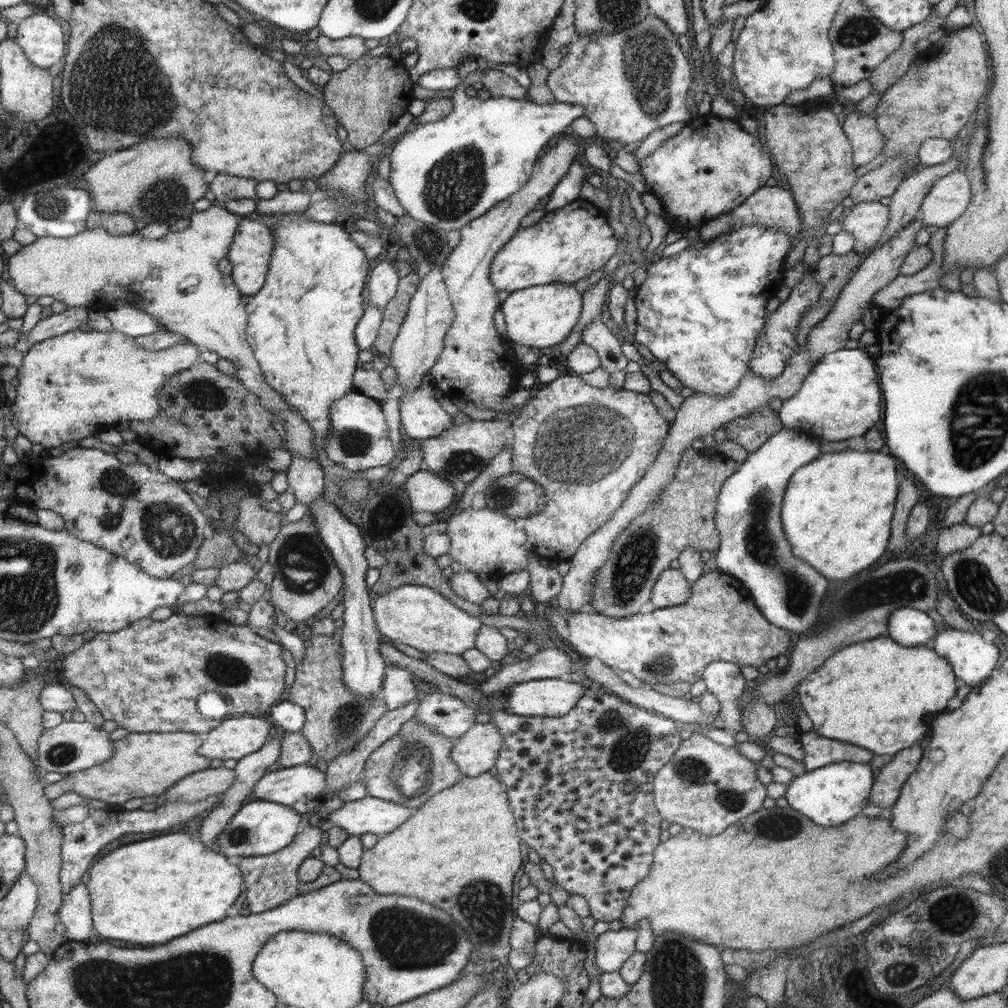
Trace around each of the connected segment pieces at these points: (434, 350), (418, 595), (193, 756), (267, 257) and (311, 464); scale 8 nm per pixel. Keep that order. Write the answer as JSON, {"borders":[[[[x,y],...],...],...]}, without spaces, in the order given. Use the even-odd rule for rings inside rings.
{"borders":[[[[440,267],[434,268],[421,280],[410,302],[408,316],[393,344],[391,366],[396,370],[398,383],[404,388],[404,393],[414,392],[422,378],[436,364],[437,358],[444,352],[446,333],[457,316],[441,270]]],[[[402,585],[388,594],[374,597],[373,616],[382,638],[407,644],[423,653],[446,653],[461,657],[474,649],[480,620],[472,618],[454,602],[440,596],[433,587]]],[[[180,731],[129,733],[123,739],[114,741],[115,756],[111,760],[47,785],[46,795],[52,801],[68,792],[76,792],[83,797],[102,800],[114,806],[127,803],[132,798],[158,797],[184,777],[210,768],[211,759],[200,754],[205,738],[206,734]]],[[[240,219],[237,236],[234,237],[232,248],[230,248],[226,257],[233,266],[230,276],[236,284],[237,290],[240,291],[242,295],[247,294],[251,298],[265,285],[275,246],[274,234],[270,232],[270,228],[267,224]]],[[[290,454],[291,464],[287,472],[289,488],[297,502],[307,506],[312,504],[324,492],[324,471],[316,460],[302,458],[298,454]]]]}

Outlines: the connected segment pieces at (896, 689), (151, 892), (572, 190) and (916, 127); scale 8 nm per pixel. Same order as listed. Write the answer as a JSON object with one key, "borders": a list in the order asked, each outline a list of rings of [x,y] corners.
{"borders":[[[[884,634],[884,638],[848,646],[814,671],[796,687],[793,695],[813,722],[813,730],[826,738],[838,738],[842,742],[866,746],[866,750],[874,755],[895,756],[904,748],[910,749],[916,740],[926,734],[926,722],[937,717],[938,712],[944,712],[942,708],[946,708],[948,700],[956,696],[956,675],[946,658],[926,646],[899,646],[888,634]]],[[[166,834],[112,851],[103,857],[102,862],[96,862],[90,872],[94,876],[89,887],[93,895],[96,932],[110,940],[156,946],[184,936],[204,924],[224,920],[226,910],[242,892],[242,871],[237,865],[228,864],[226,857],[205,844],[194,844],[188,834]]],[[[577,162],[573,163],[566,176],[552,190],[548,202],[544,204],[543,209],[545,212],[555,212],[560,208],[575,204],[580,199],[580,189],[582,189],[582,184],[586,181],[584,168]]],[[[944,27],[943,29],[944,36],[927,50],[918,54],[904,76],[884,92],[876,110],[872,113],[877,119],[878,129],[885,141],[881,154],[886,156],[886,161],[882,162],[876,170],[870,170],[864,176],[857,178],[849,195],[854,201],[854,205],[862,202],[878,202],[881,198],[892,197],[897,193],[898,185],[903,181],[903,174],[901,174],[903,169],[917,164],[918,154],[923,143],[930,138],[944,138],[948,141],[954,139],[954,136],[964,128],[964,124],[970,120],[978,102],[986,94],[986,90],[988,90],[988,56],[986,56],[986,48],[984,48],[984,40],[982,40],[980,32],[966,27],[957,30]]]]}

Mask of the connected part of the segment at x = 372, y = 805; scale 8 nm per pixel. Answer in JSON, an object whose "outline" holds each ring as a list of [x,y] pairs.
{"outline":[[[367,794],[360,800],[345,802],[340,809],[330,813],[330,822],[334,824],[334,827],[342,828],[350,835],[360,836],[361,834],[370,833],[383,837],[388,833],[392,833],[398,826],[403,825],[413,813],[414,810],[406,808],[406,806],[374,798]]]}

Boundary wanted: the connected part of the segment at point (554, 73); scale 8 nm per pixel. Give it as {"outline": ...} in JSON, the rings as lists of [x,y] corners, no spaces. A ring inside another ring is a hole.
{"outline":[[[654,14],[646,16],[646,18],[626,29],[622,29],[618,32],[610,33],[610,35],[586,35],[586,37],[576,37],[569,45],[564,55],[562,55],[560,65],[548,72],[547,75],[547,86],[552,92],[552,96],[556,98],[556,103],[570,103],[578,104],[582,106],[586,112],[584,116],[596,126],[596,135],[601,138],[616,140],[624,144],[626,147],[632,149],[642,141],[644,141],[647,136],[654,132],[654,130],[662,129],[662,127],[676,122],[684,122],[685,124],[689,122],[691,110],[686,108],[686,96],[688,96],[688,88],[692,84],[692,66],[688,62],[688,58],[680,52],[680,46],[678,46],[678,38],[674,36],[674,32],[670,30],[669,26],[666,25],[666,21],[662,21]],[[590,42],[596,42],[600,48],[602,48],[602,56],[590,57],[586,55],[586,46]]]}

